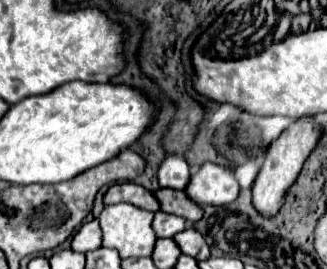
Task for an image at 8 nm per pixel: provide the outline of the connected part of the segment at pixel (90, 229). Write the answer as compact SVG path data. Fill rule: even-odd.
M98 220L86 222L80 232L72 238L72 250L76 252L90 252L102 246L102 230Z

